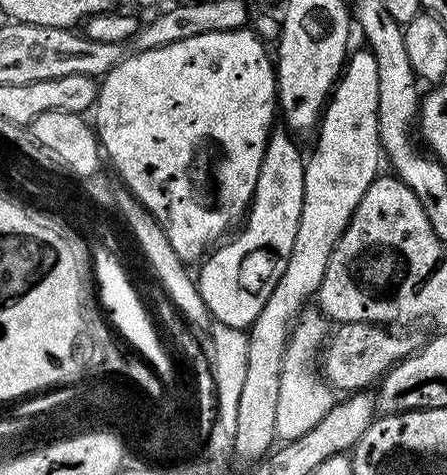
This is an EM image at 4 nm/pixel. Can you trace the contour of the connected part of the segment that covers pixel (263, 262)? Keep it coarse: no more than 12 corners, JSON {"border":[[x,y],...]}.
{"border":[[270,132],[245,228],[200,264],[210,316],[252,327],[291,249],[305,159]]}

